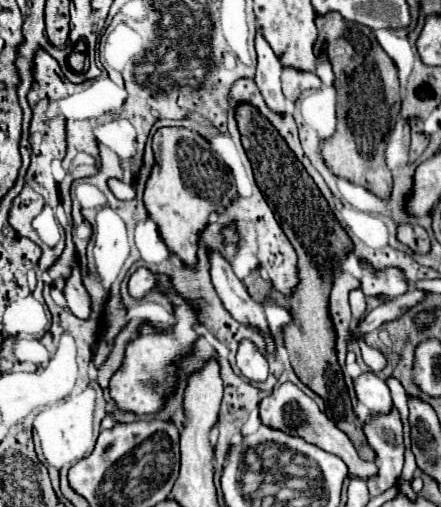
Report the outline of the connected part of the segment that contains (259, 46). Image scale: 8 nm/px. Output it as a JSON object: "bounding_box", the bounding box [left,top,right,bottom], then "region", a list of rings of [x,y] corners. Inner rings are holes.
{"bounding_box":[256,28,286,112],"region":[[[256,28],[256,54],[258,54],[258,66],[256,66],[256,84],[266,100],[266,104],[276,110],[276,112],[286,112],[286,102],[284,102],[284,94],[280,90],[280,70],[282,64],[276,58],[276,54],[272,52],[272,48],[268,46],[268,42],[262,36],[262,30]]]}

